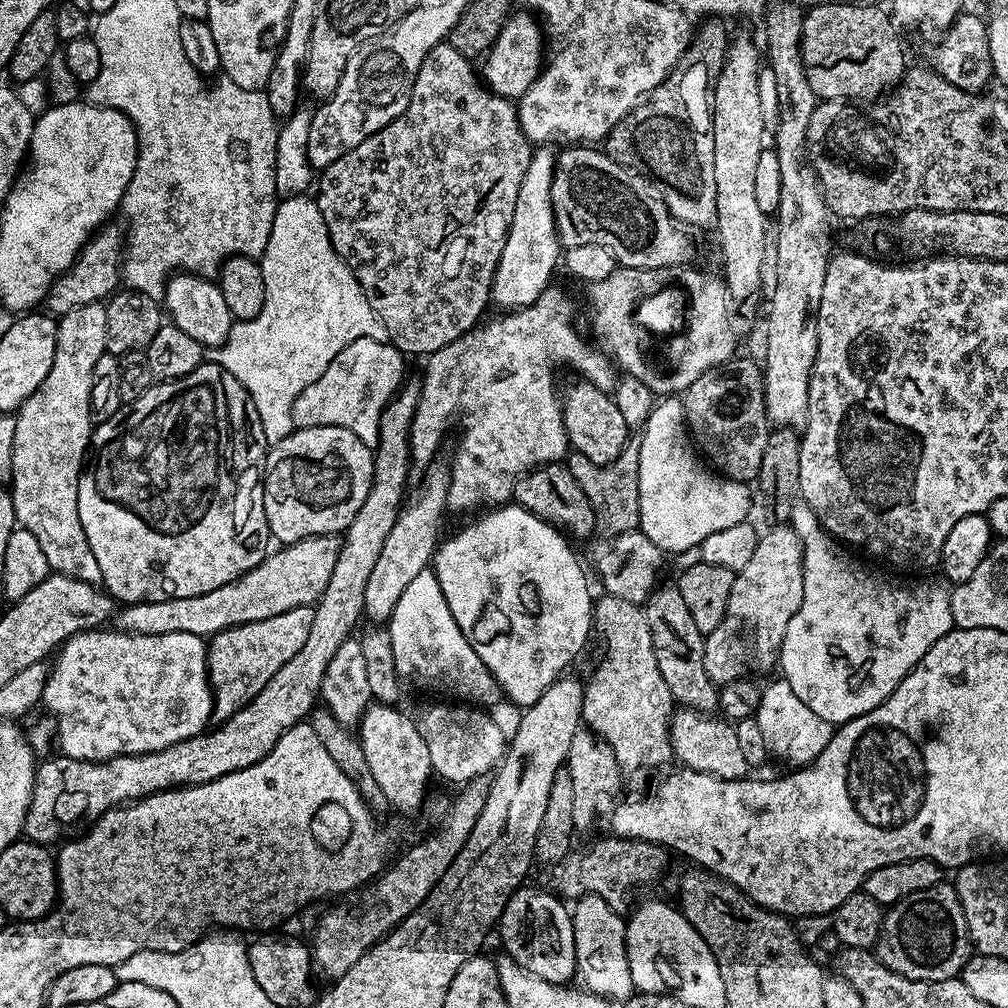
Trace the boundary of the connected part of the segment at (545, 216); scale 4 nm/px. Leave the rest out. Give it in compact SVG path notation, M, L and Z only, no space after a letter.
M540 146L533 151L530 166L526 166L526 174L522 178L522 186L518 186L514 218L510 222L506 246L502 246L502 258L492 283L491 303L497 304L500 310L525 308L535 302L542 293L548 291L553 283L552 271L558 268L562 260L562 245L556 233L556 215L552 209L552 183L557 153L550 149Z

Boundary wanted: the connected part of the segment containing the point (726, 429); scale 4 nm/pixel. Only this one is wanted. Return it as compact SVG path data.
M733 358L727 364L706 370L698 382L682 393L684 418L695 447L707 457L717 473L733 482L755 481L759 477L762 450L766 450L770 431L768 414L764 411L761 365L757 361L755 364L752 360L740 359Z

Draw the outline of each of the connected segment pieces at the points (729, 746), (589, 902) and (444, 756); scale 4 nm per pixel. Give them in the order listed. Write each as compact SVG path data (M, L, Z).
M677 707L668 723L668 737L672 743L672 755L677 761L681 760L679 763L683 767L723 780L742 780L749 775L750 769L742 755L735 727L719 715Z
M590 895L575 901L570 912L570 934L574 938L576 955L575 975L584 979L582 984L587 991L613 1002L628 1000L637 991L626 954L626 920L620 915L601 896Z
M460 702L448 703L452 704L432 704L415 713L414 719L426 750L430 750L433 773L455 786L463 786L491 773L504 759L506 732L504 736L503 730L484 713L487 711Z

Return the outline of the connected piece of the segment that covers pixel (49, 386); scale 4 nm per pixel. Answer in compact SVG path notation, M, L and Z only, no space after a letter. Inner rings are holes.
M103 303L78 306L78 310L70 310L65 316L59 317L56 326L54 366L50 366L50 374L46 374L46 378L42 378L42 386L38 386L38 390L34 390L34 394L30 394L30 398L26 398L26 402L20 405L18 411L15 413L14 470L12 471L10 481L17 525L26 530L30 530L30 534L34 534L34 538L38 538L38 543L42 545L42 550L46 553L46 562L48 563L49 569L53 573L69 576L75 580L81 580L87 584L95 585L99 585L102 581L102 570L98 570L98 558L94 558L94 550L90 550L90 542L86 542L86 530L82 530L82 518L78 518L78 482L80 481L80 473L86 464L86 453L89 451L90 441L94 431L94 425L90 418L90 382L94 382L94 362L98 362L98 358L102 358L102 354L105 352L105 346L106 307Z

